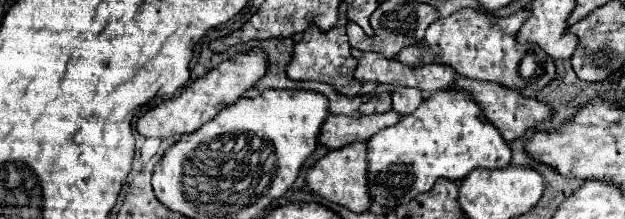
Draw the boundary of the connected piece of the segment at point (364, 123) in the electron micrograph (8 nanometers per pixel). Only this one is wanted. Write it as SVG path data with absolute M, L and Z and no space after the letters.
M396 111L374 113L366 117L362 115L358 119L344 115L328 115L320 127L318 141L328 149L342 149L344 145L350 145L354 141L368 141L374 133L396 125L398 121L400 115Z

